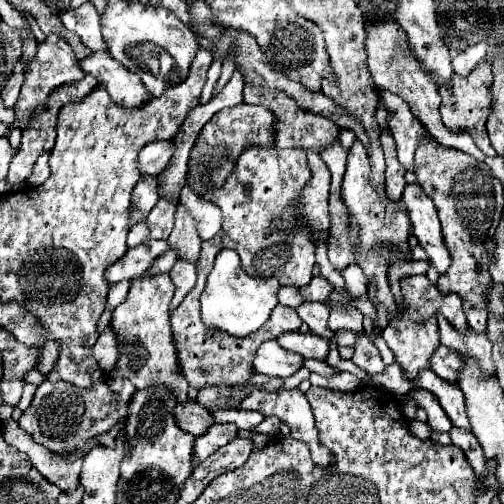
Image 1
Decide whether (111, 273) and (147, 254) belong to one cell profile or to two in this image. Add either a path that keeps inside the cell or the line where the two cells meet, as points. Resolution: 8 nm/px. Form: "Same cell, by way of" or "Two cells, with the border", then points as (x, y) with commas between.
Same cell, by way of (122, 273), (130, 261)

